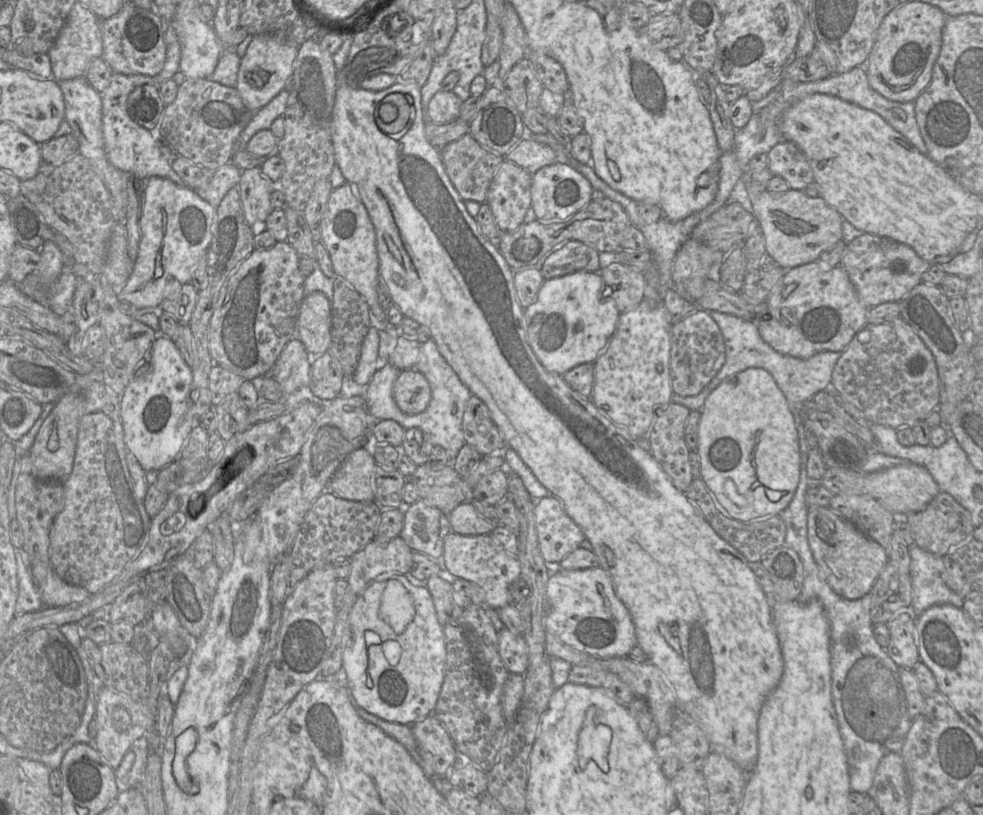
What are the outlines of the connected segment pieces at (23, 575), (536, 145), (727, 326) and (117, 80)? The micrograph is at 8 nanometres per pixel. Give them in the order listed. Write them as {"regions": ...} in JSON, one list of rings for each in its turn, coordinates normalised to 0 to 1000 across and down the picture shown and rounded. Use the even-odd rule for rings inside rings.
{"regions":[[[[15,672],[15,682],[17,688],[17,709],[18,709],[18,733],[15,741],[16,755],[30,751],[37,751],[42,747],[45,747],[46,745],[51,745],[46,744],[43,737],[42,729],[37,719],[37,715],[33,706],[32,690],[28,680],[22,672],[21,674]]],[[[537,169],[530,171],[513,194],[540,213],[553,204],[567,199],[567,190],[561,180]]],[[[730,382],[720,383],[730,398],[736,411],[739,426],[738,444],[731,456],[712,482],[698,487],[685,482],[683,493],[691,494],[703,504],[713,504],[718,488],[739,463],[747,461],[761,452],[776,452],[780,454],[786,461],[804,498],[815,497],[818,493],[825,492],[826,487],[833,480],[844,476],[846,456],[857,432],[837,431],[821,440],[797,436],[788,431],[775,416],[771,401],[767,396],[744,385]]],[[[167,42],[167,53],[169,55],[168,76],[164,88],[158,93],[149,93],[143,91],[126,92],[122,90],[115,90],[113,93],[111,106],[102,113],[104,124],[104,162],[106,173],[106,184],[110,198],[119,207],[130,211],[142,222],[148,222],[154,217],[170,218],[181,227],[187,227],[183,216],[176,209],[174,198],[179,190],[172,182],[168,180],[162,172],[160,172],[155,163],[146,156],[135,148],[129,135],[130,117],[139,107],[148,103],[156,103],[163,106],[166,101],[174,97],[176,92],[182,86],[184,59],[182,52],[170,53]]]]}

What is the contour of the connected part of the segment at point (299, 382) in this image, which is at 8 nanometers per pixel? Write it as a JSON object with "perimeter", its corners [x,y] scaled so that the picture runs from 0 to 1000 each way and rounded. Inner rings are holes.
{"perimeter":[[[297,415],[290,423],[276,453],[276,461],[290,485],[295,485],[308,474],[314,474],[318,444],[316,437],[303,415]]]}

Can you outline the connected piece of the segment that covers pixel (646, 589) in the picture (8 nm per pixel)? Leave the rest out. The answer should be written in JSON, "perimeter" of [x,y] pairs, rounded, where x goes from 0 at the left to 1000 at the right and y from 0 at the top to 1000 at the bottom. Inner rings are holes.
{"perimeter":[[[403,101],[395,108],[376,112],[368,108],[343,106],[338,136],[338,177],[341,199],[351,221],[361,226],[379,274],[386,315],[386,337],[398,362],[398,366],[411,389],[418,390],[433,400],[451,439],[460,450],[468,466],[478,481],[487,487],[496,499],[499,512],[510,530],[515,547],[522,550],[533,568],[540,575],[547,590],[567,610],[577,632],[589,645],[595,660],[599,663],[602,676],[608,683],[609,696],[622,707],[626,729],[639,747],[645,768],[648,791],[659,804],[661,812],[668,817],[685,839],[690,863],[716,896],[725,920],[738,926],[758,947],[766,946],[771,928],[771,882],[780,854],[791,840],[797,826],[797,809],[789,778],[786,751],[780,731],[762,690],[741,665],[734,661],[712,632],[697,605],[684,594],[662,556],[649,546],[649,540],[638,540],[628,529],[624,520],[604,497],[601,488],[592,486],[583,479],[574,466],[573,460],[554,453],[541,429],[535,410],[533,378],[528,372],[523,350],[523,334],[516,324],[506,303],[488,283],[482,266],[473,253],[459,221],[457,220],[445,182],[440,180],[432,167],[432,146],[428,129],[428,107],[422,101]],[[408,114],[417,129],[417,146],[411,158],[415,161],[405,172],[390,163],[381,150],[381,131],[394,117]]]}

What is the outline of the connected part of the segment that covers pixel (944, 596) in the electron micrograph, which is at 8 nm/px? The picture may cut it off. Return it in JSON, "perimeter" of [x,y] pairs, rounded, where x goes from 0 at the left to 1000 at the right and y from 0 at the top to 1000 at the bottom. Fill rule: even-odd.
{"perimeter":[[[927,669],[925,681],[928,713],[927,752],[933,758],[944,746],[958,741],[979,746],[982,736],[959,713],[959,685],[932,669]]]}

